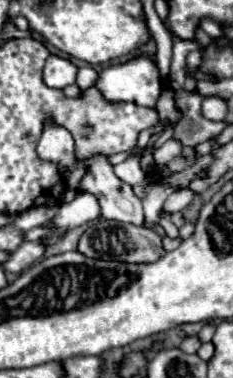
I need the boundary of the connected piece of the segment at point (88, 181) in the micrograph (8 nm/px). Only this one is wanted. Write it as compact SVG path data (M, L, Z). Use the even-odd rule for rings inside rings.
M95 155L87 159L89 169L81 179L77 191L89 191L99 199L101 215L105 219L145 225L141 199L133 193L133 187L123 183L115 173L109 161L103 155Z

